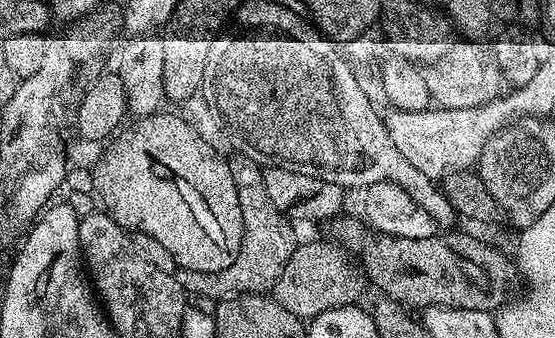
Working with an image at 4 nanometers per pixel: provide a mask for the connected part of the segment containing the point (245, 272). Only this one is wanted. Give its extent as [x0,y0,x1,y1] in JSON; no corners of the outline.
[176,155,297,302]

